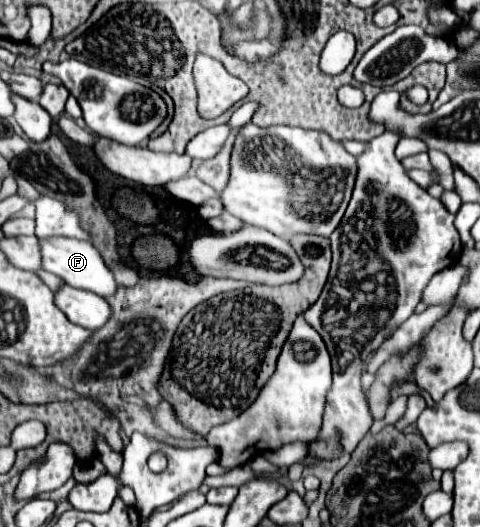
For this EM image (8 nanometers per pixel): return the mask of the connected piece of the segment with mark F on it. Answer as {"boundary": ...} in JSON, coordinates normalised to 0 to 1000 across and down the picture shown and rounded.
{"boundary":[[[96,450],[96,454],[79,454],[79,461],[88,465],[88,510],[121,522],[142,541],[192,552],[208,564],[221,564],[246,548],[238,522],[229,518],[229,510],[221,507],[208,480],[192,469],[188,457],[150,454],[150,450]]]}

